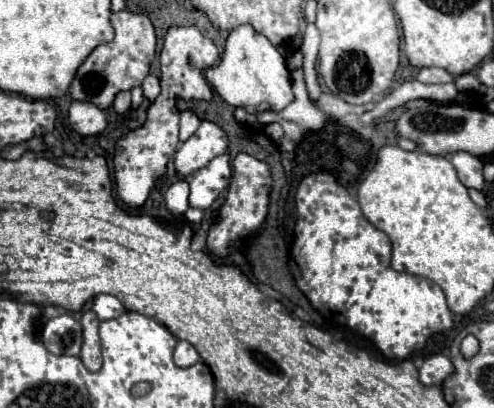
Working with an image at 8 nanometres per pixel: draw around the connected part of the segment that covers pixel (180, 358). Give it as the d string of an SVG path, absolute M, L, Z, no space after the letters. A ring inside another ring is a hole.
M178 341L176 349L174 349L174 363L178 367L190 367L190 365L194 365L198 361L200 361L200 355L194 349L194 345L190 345L188 341Z

